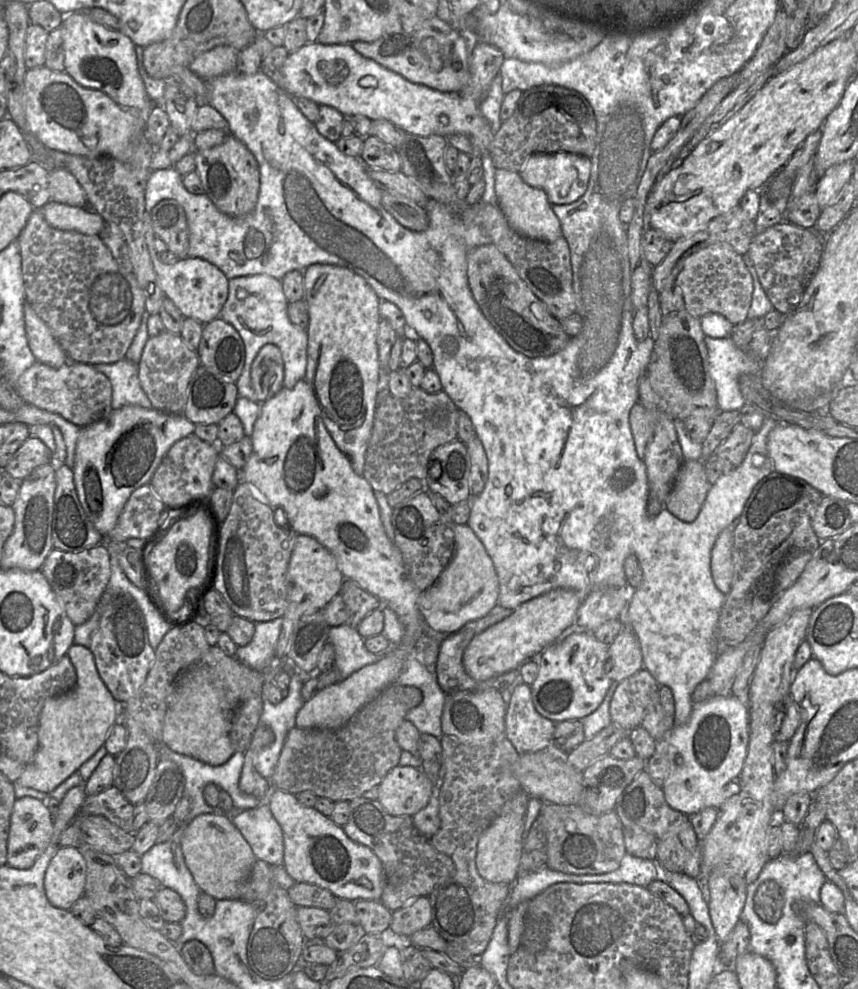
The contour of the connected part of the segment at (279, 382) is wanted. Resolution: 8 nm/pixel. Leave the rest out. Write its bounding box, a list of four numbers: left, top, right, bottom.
[251,344,284,404]

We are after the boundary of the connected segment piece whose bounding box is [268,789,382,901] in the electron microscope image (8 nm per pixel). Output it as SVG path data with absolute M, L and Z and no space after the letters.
M276 789L268 805L283 832L283 866L295 883L314 884L350 901L380 900L382 863L369 847L351 840L331 817L303 806L294 794Z

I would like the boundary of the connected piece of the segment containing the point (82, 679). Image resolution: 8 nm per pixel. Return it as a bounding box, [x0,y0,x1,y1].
[16,644,118,794]

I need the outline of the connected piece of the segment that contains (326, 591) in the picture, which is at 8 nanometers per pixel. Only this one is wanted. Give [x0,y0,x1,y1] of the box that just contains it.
[275,534,344,658]

